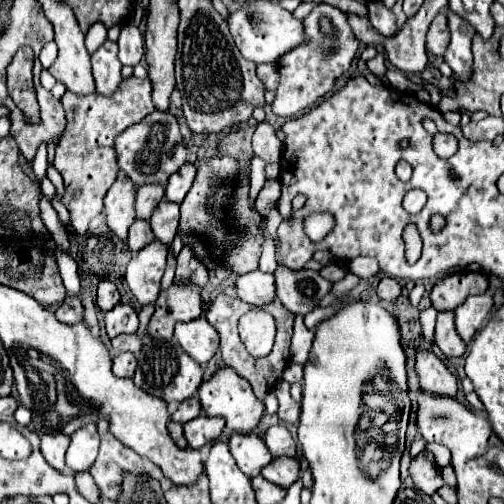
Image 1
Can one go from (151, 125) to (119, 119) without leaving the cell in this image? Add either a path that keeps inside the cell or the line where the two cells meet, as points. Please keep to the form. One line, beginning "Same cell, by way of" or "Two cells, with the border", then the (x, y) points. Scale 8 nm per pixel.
Two cells, with the border (120, 170), (117, 163), (114, 140), (128, 126), (142, 121), (156, 108)

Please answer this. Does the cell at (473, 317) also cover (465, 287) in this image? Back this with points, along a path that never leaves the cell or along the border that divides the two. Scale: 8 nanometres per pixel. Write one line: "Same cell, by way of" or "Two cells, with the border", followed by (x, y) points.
Two cells, with the border (454, 312), (454, 310), (457, 309), (457, 307), (459, 307), (461, 303), (464, 303), (469, 297), (489, 293)

